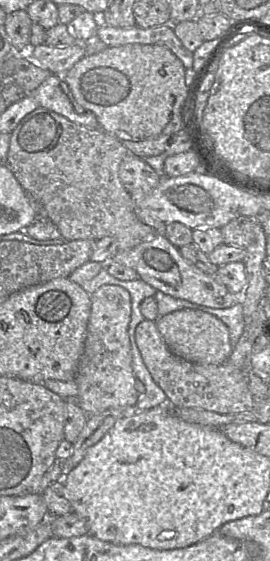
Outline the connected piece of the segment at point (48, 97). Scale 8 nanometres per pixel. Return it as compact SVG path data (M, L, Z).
M51 74L31 95L45 107L79 125L100 129L95 115L77 107L66 93L63 75Z

